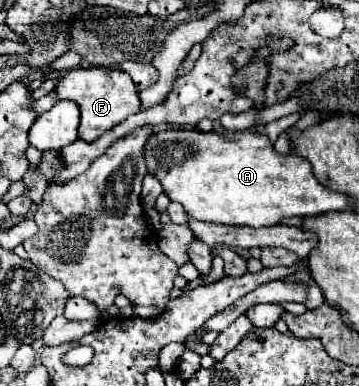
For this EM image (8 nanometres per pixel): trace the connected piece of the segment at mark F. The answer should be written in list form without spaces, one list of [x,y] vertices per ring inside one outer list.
[[[79,67],[69,71],[57,85],[57,99],[71,99],[81,109],[81,125],[79,125],[79,139],[91,143],[105,131],[113,129],[129,115],[139,111],[139,95],[131,77],[125,71],[109,69],[109,67]]]

